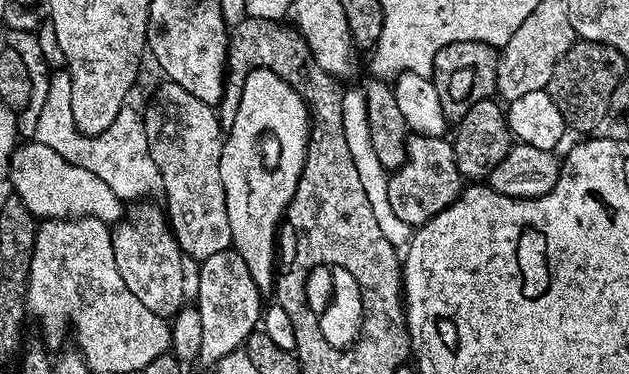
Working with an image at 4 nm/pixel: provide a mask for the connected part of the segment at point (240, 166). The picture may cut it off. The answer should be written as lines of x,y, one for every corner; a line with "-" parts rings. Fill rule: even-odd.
257,67
246,79
243,93
239,101
239,109
235,113
233,122
228,124
227,134
224,136
225,144
219,157
219,177
223,177
223,189
227,201
227,221
231,221
232,249
239,253
247,263
248,272
252,280
262,293
272,292
275,287
277,267
277,226
285,215
285,210
290,210
301,174
305,171
305,154
309,148
309,128
311,116
309,108
302,101
301,96
283,77
271,73
271,69
-
261,135
273,135
277,142
277,160
273,167
265,167
261,160
261,151
257,146
261,143

